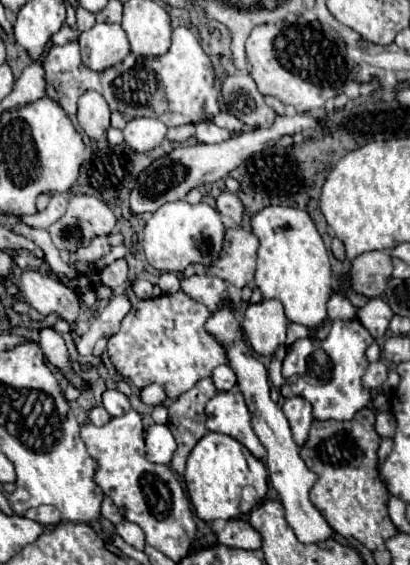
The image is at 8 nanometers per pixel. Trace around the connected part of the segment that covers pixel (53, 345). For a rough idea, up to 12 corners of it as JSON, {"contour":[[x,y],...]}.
{"contour":[[53,327],[39,329],[39,347],[69,385],[87,383],[69,363],[63,337]]}

